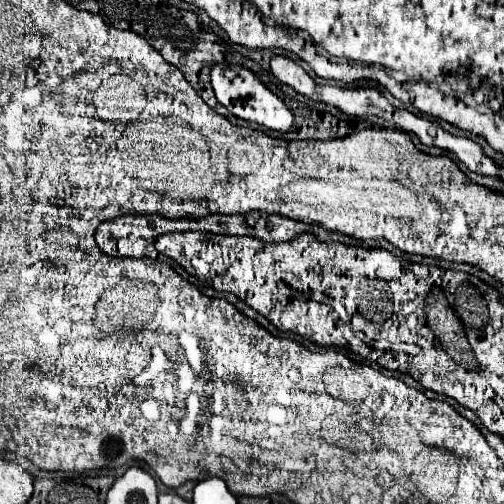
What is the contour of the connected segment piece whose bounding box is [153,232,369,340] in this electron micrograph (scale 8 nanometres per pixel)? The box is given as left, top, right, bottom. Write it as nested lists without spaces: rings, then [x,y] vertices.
[[[169,232],[155,240],[155,250],[173,258],[189,274],[197,276],[203,284],[213,286],[221,292],[231,292],[265,318],[269,318],[279,330],[293,330],[309,340],[317,332],[327,330],[327,318],[337,318],[339,314],[347,318],[351,310],[355,312],[361,292],[367,292],[367,248],[347,246],[339,242],[321,242],[315,234],[303,232],[293,240],[283,243],[253,240],[251,236],[213,236],[211,232]]]

